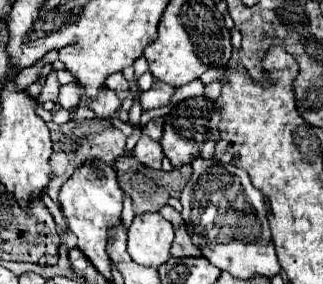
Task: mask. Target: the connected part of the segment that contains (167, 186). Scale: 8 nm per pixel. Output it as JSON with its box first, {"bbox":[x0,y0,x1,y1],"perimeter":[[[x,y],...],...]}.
{"bbox":[118,157,186,215],"perimeter":[[[130,157],[130,173],[118,173],[118,183],[132,197],[136,215],[142,215],[156,213],[170,197],[180,197],[186,179],[180,169],[172,169],[170,173],[150,171]]]}

